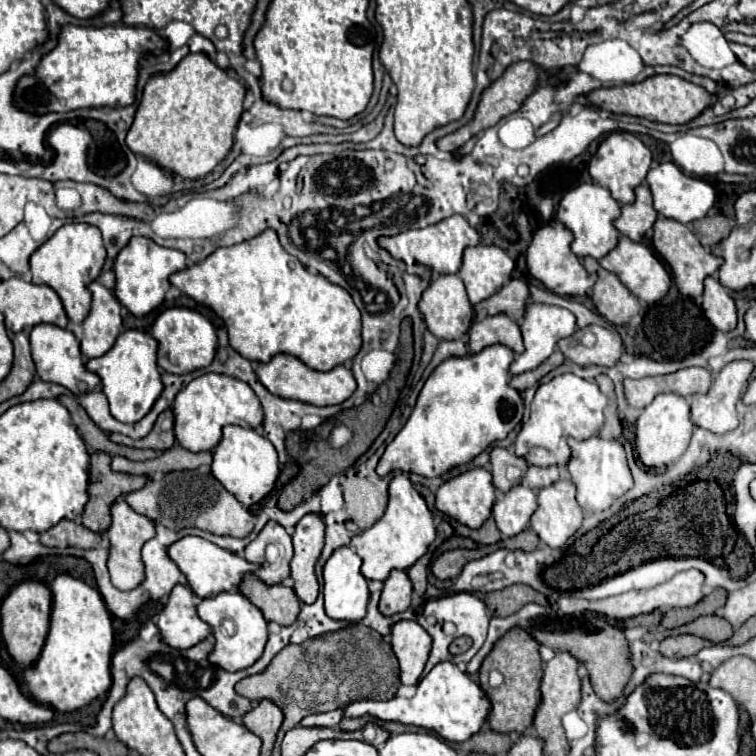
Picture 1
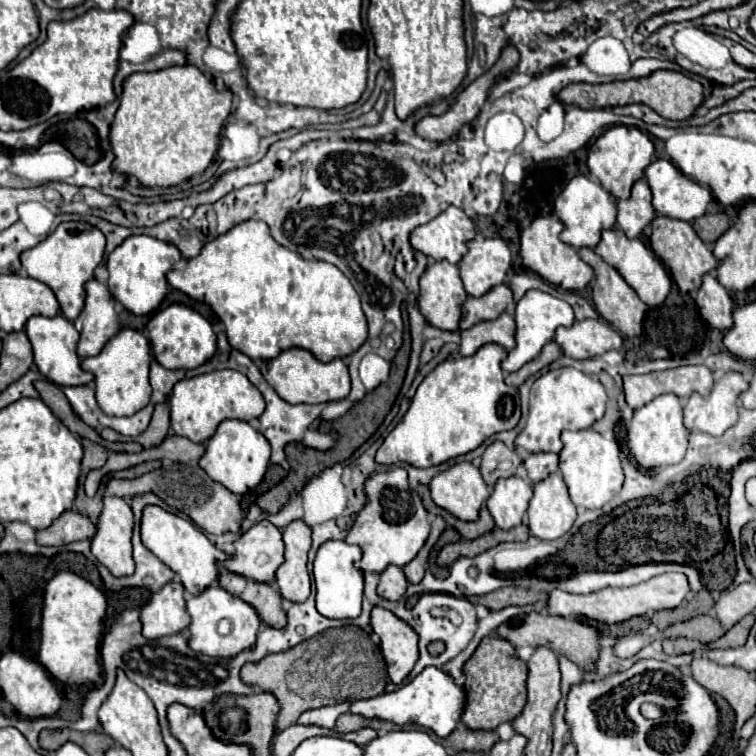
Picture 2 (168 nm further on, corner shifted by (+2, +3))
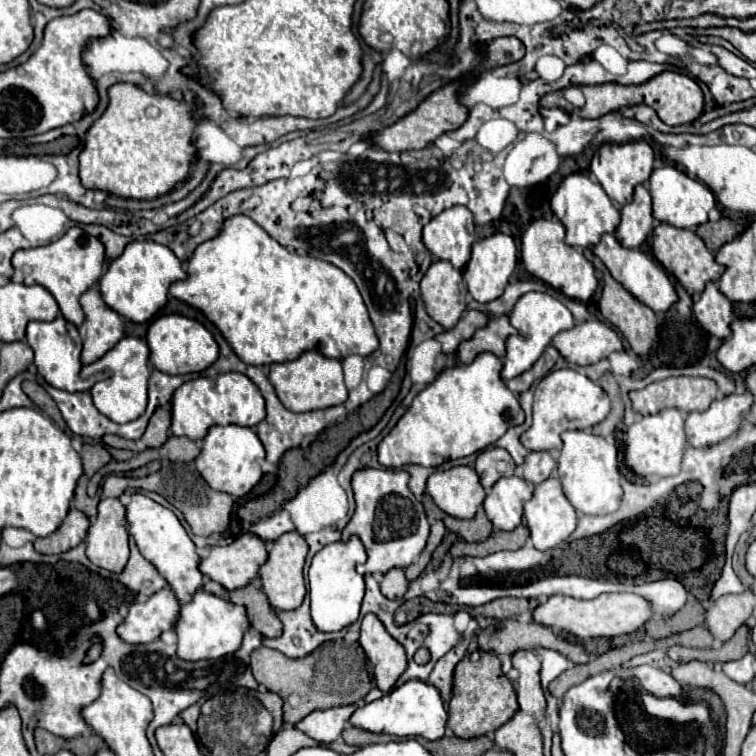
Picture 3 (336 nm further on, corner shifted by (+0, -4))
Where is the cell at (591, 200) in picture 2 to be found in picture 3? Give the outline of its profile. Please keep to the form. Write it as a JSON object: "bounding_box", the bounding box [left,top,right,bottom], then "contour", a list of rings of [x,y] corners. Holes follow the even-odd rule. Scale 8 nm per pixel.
{"bounding_box":[550,173,620,249],"contour":[[[572,173],[560,183],[550,205],[552,205],[554,215],[566,227],[566,243],[572,247],[592,249],[604,233],[614,233],[620,223],[620,211],[612,205],[608,195],[600,187],[600,183],[594,183],[586,175],[580,175],[580,173]]]}

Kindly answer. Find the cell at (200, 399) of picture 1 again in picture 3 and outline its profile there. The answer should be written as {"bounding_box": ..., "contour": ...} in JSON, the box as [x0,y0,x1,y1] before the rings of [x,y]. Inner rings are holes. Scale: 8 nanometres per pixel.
{"bounding_box":[172,373,266,441],"contour":[[[224,373],[218,375],[216,385],[212,379],[198,377],[186,381],[174,391],[172,397],[172,433],[178,437],[188,437],[192,441],[204,439],[210,427],[214,425],[242,425],[254,427],[266,417],[266,403],[258,387],[242,373]]]}

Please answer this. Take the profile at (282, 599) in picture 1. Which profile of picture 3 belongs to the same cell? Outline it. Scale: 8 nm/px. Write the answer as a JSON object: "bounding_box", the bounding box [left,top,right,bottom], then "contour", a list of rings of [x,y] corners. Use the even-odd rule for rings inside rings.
{"bounding_box":[204,579,282,637],"contour":[[[206,579],[204,589],[214,593],[214,595],[220,595],[220,597],[232,601],[232,603],[244,605],[246,611],[248,611],[250,625],[254,629],[258,629],[264,637],[282,635],[282,621],[278,619],[274,607],[268,603],[266,593],[262,589],[258,589],[256,585],[246,585],[246,587],[240,587],[240,589],[234,589],[234,591],[226,591],[220,583]]]}

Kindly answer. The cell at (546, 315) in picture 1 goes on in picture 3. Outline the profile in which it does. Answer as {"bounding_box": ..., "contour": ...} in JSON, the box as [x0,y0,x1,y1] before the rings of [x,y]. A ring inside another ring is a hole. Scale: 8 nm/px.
{"bounding_box":[502,291,576,381],"contour":[[[536,291],[522,295],[522,299],[518,299],[518,303],[514,305],[514,311],[508,317],[512,327],[516,329],[516,335],[510,335],[510,339],[506,341],[508,353],[504,357],[504,367],[502,367],[502,377],[506,381],[528,371],[536,363],[536,359],[542,355],[542,351],[548,347],[548,343],[554,339],[554,335],[576,325],[574,315],[570,313],[566,305],[562,305],[560,301],[556,301],[554,297],[546,293],[536,293]]]}

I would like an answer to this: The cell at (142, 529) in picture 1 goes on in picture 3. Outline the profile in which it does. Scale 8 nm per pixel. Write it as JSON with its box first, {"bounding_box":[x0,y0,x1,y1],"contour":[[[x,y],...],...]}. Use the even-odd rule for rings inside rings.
{"bounding_box":[86,499,128,573],"contour":[[[102,499],[98,505],[98,519],[96,523],[90,527],[88,537],[86,537],[86,557],[112,573],[122,573],[126,563],[128,563],[128,523],[126,523],[126,507],[118,501],[118,499]]]}

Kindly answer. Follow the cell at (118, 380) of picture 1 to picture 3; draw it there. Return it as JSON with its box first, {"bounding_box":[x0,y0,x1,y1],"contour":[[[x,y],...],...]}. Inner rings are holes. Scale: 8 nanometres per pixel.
{"bounding_box":[82,337,150,423],"contour":[[[124,337],[118,347],[112,347],[102,359],[98,359],[98,363],[82,367],[82,375],[92,375],[100,371],[108,371],[110,377],[94,383],[94,387],[90,389],[96,409],[114,423],[128,423],[138,419],[146,409],[146,387],[150,377],[150,349],[146,341],[138,337]]]}

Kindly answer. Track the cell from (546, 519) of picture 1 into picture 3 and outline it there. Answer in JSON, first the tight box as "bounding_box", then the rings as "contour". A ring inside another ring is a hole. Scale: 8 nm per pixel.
{"bounding_box":[524,477,576,551],"contour":[[[550,477],[550,479],[542,481],[540,485],[536,485],[534,497],[524,507],[524,517],[526,517],[528,529],[530,529],[530,539],[532,539],[534,547],[540,551],[548,551],[548,549],[558,547],[576,529],[576,511],[570,505],[570,501],[566,499],[558,477]]]}

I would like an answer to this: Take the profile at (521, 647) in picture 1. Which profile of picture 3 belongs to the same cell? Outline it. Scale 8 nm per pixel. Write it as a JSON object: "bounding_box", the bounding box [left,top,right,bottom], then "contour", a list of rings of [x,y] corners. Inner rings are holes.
{"bounding_box":[448,649,518,739],"contour":[[[478,649],[474,657],[464,657],[454,671],[454,697],[448,705],[448,727],[456,737],[472,739],[494,733],[518,711],[518,695],[512,681],[502,671],[494,653]]]}

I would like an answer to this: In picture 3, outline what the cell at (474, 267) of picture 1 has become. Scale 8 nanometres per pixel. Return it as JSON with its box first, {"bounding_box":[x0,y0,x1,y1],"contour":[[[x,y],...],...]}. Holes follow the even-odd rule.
{"bounding_box":[462,233,516,303],"contour":[[[496,233],[492,237],[480,239],[472,245],[472,257],[468,265],[464,267],[462,275],[468,285],[468,293],[478,301],[478,303],[490,303],[498,299],[508,283],[508,277],[516,267],[516,243],[513,237]]]}

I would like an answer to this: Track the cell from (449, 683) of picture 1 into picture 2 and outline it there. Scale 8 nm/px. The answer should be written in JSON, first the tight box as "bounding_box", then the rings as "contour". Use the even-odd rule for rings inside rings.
{"bounding_box":[352,666,464,738],"contour":[[[434,666],[424,668],[416,678],[412,678],[408,684],[400,686],[394,692],[352,702],[354,714],[360,714],[364,718],[388,720],[394,724],[418,724],[432,730],[440,738],[448,736],[458,726],[462,708],[464,708],[464,690],[456,686],[454,680],[446,672]]]}

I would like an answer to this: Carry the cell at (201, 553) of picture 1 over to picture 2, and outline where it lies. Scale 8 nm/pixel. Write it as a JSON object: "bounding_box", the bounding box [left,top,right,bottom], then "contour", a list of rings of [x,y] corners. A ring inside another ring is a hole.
{"bounding_box":[140,506,228,596],"contour":[[[144,506],[140,520],[140,536],[142,536],[142,544],[180,578],[182,586],[192,596],[200,594],[204,588],[216,582],[218,562],[228,558],[190,520],[184,520],[160,506]]]}

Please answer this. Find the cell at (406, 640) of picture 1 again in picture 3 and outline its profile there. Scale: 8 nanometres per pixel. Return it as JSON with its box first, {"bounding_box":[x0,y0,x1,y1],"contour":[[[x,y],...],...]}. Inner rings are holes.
{"bounding_box":[360,613,408,693],"contour":[[[368,613],[362,619],[360,645],[364,647],[368,659],[376,667],[374,679],[378,689],[388,693],[408,667],[404,647],[386,631],[382,621],[374,613]]]}

